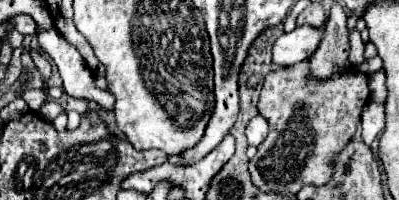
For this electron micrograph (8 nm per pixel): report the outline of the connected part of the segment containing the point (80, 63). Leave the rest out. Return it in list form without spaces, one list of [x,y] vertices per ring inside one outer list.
[[[56,28],[38,30],[36,36],[40,42],[40,48],[58,66],[65,94],[76,100],[92,100],[106,110],[112,108],[114,96],[94,86],[92,70],[86,66],[78,50],[70,42],[66,42]]]

